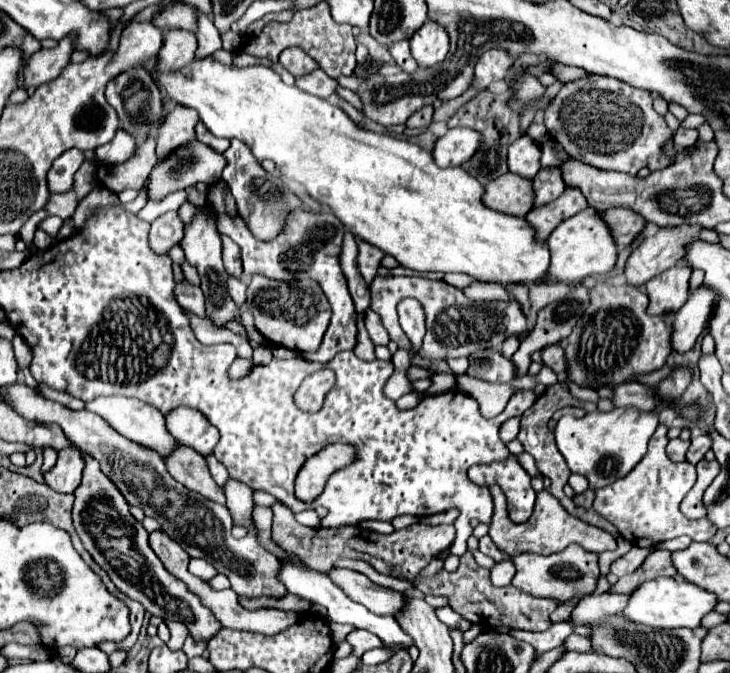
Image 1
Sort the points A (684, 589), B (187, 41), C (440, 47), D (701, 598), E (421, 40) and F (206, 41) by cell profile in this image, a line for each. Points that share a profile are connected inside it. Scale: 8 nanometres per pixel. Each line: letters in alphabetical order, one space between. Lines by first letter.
A D
B
C E
F

